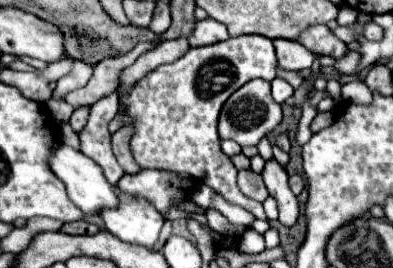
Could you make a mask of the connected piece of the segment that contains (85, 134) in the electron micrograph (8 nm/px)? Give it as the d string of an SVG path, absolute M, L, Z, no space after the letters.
M116 94L106 96L104 100L98 100L96 106L90 108L88 124L80 132L80 152L92 158L104 170L104 176L110 184L118 184L118 180L126 174L116 162L110 148L108 124L116 112L118 112Z

